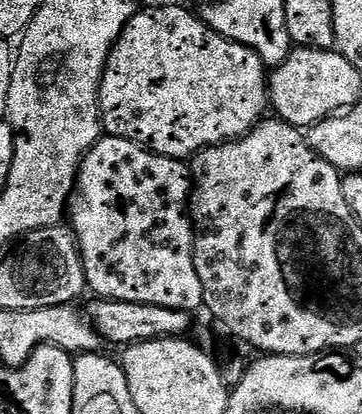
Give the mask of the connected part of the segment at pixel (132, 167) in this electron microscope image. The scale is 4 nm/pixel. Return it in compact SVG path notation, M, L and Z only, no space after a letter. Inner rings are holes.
M103 134L98 142L92 145L89 153L82 158L78 167L78 175L74 178L74 188L70 193L68 202L68 226L74 232L74 240L78 242L78 249L82 256L82 268L86 274L86 286L100 299L115 299L116 301L128 301L129 303L143 303L144 305L160 305L164 309L176 309L177 311L197 312L202 307L204 289L200 285L200 273L196 273L196 261L194 260L194 225L188 214L190 192L192 190L192 176L187 164L180 159L169 159L163 155L157 155L138 143L124 141L124 137L112 137Z

